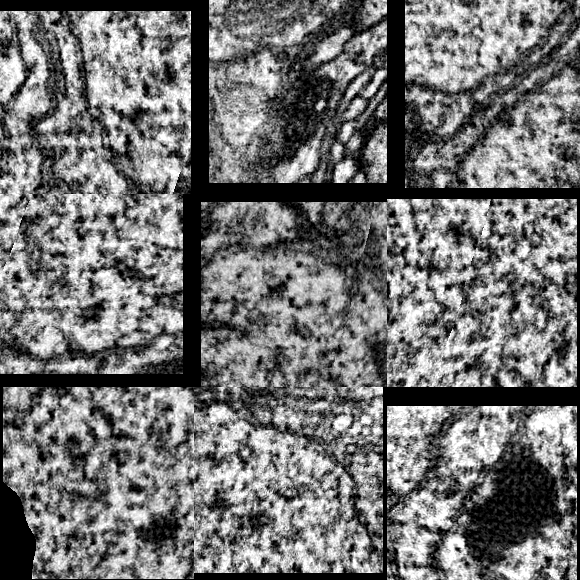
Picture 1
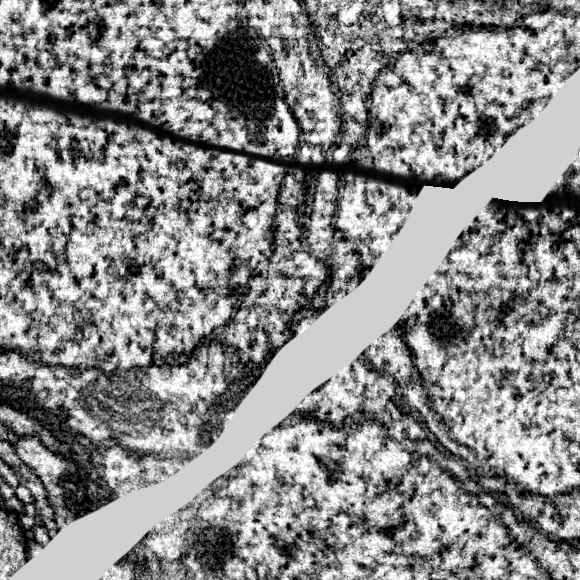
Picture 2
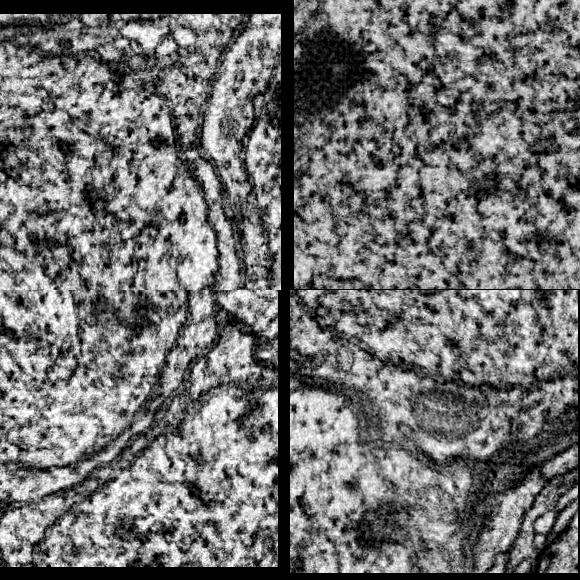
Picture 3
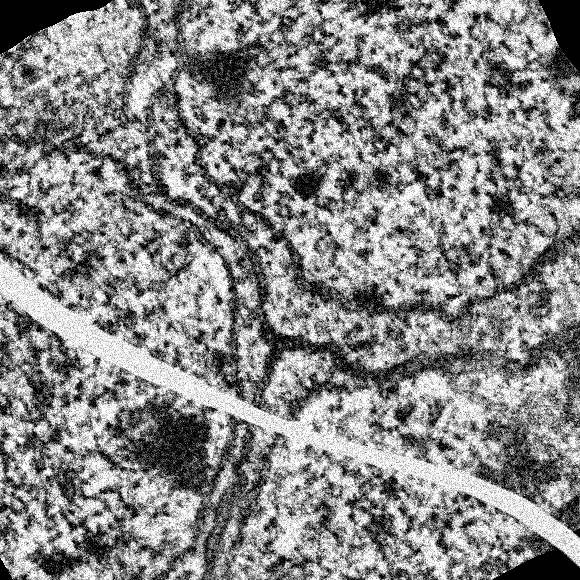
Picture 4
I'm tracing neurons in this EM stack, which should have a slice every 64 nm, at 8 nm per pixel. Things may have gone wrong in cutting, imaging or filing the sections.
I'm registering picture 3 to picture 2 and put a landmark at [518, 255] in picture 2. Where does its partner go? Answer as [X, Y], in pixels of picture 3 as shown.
[87, 271]

